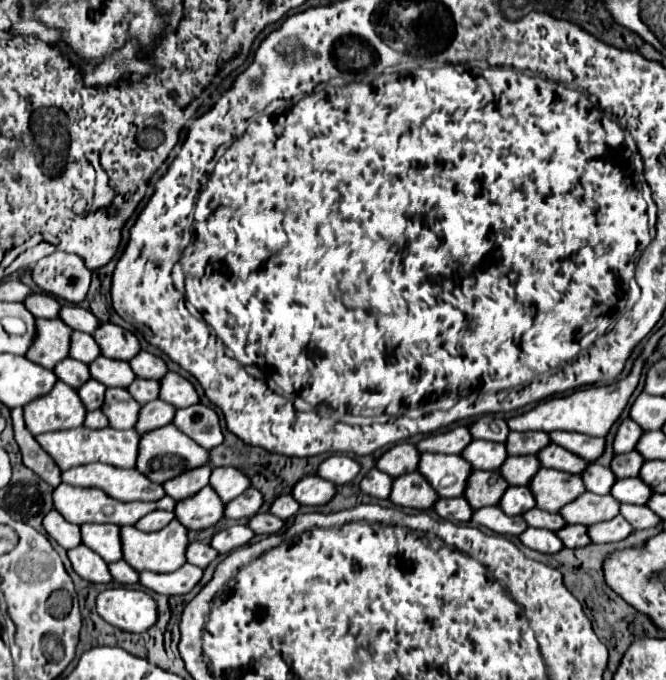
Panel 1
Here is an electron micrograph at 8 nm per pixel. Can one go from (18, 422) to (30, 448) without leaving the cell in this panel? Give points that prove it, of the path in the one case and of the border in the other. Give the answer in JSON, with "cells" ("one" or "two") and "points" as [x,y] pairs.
{"cells":"one","points":[[24,435]]}

